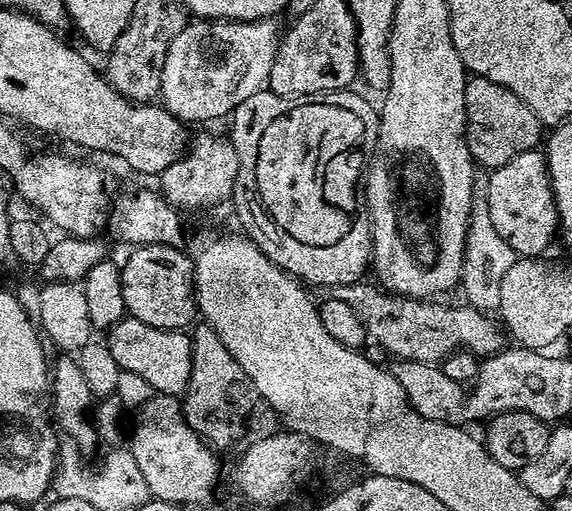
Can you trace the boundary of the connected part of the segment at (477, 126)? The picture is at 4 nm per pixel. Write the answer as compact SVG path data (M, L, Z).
M472 76L466 90L466 135L468 149L473 161L481 169L491 170L510 162L510 158L518 158L518 154L526 154L541 143L542 125L539 118L506 86L498 86L498 82L490 82L481 76Z

